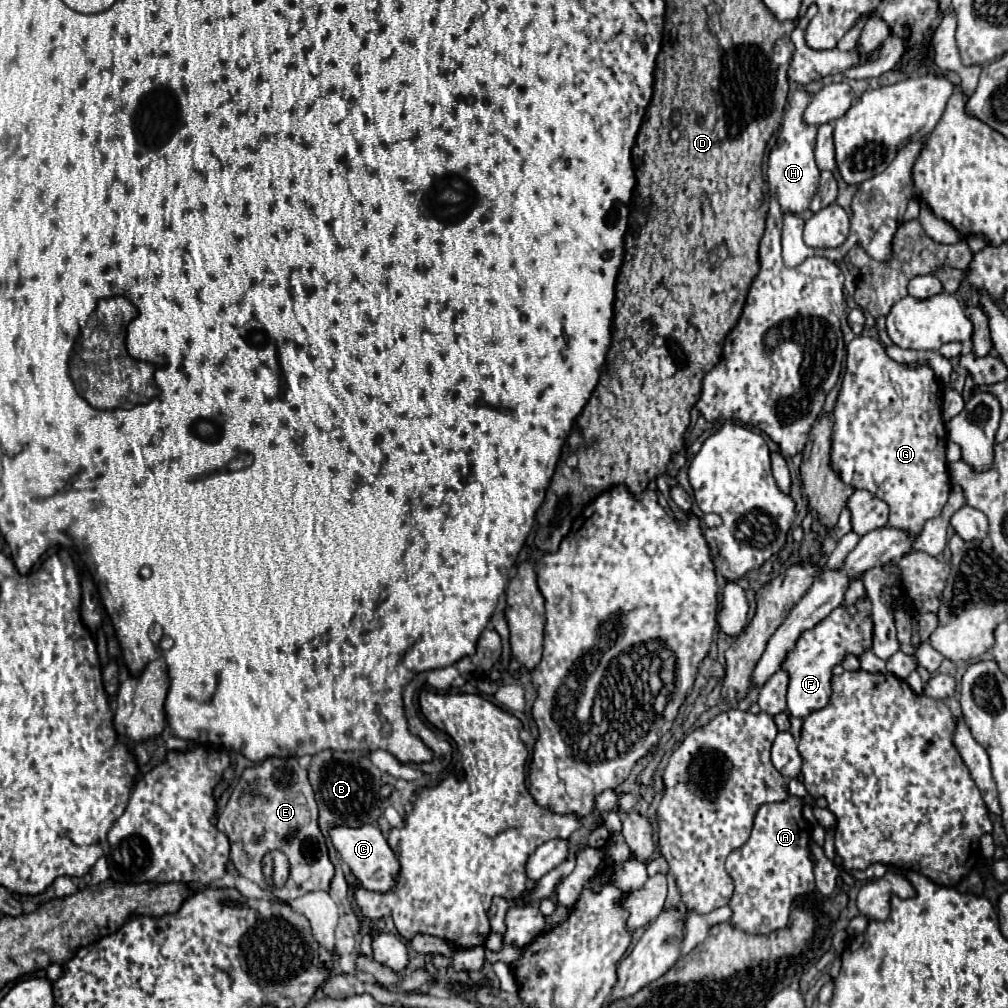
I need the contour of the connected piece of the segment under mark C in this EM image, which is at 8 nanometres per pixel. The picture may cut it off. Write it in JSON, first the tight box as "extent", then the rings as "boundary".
{"extent":[329,825,399,891],"boundary":[[[337,825],[337,827],[329,829],[329,835],[331,835],[333,847],[341,853],[343,861],[351,867],[353,875],[361,881],[361,885],[365,889],[387,891],[389,887],[393,887],[395,877],[399,873],[399,861],[377,825],[361,825],[361,827]]]}

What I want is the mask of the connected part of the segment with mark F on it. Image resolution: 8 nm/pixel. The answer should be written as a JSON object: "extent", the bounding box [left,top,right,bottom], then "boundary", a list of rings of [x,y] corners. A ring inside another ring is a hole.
{"extent":[781,597,873,717],"boundary":[[[859,597],[853,605],[839,605],[831,615],[821,619],[813,629],[807,629],[799,635],[795,649],[791,649],[781,665],[789,675],[787,689],[787,713],[791,717],[807,717],[813,711],[823,709],[829,703],[833,693],[831,677],[833,667],[841,665],[845,657],[861,657],[873,645],[873,619],[871,619],[871,601],[869,597]]]}

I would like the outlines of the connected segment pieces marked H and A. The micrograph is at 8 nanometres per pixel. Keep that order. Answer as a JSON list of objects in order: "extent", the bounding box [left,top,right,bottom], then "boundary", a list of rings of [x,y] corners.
[{"extent":[767,89,819,213],"boundary":[[[797,89],[787,105],[781,133],[777,139],[777,147],[769,153],[769,169],[767,169],[767,185],[775,199],[779,201],[783,211],[789,213],[803,213],[809,207],[811,197],[817,191],[819,185],[819,169],[813,159],[813,149],[815,149],[815,135],[817,127],[809,127],[803,123],[803,111],[809,105],[811,93],[805,89]]]},{"extent":[727,797,815,935],"boundary":[[[789,797],[787,803],[769,803],[759,809],[751,839],[727,857],[727,873],[733,877],[735,893],[729,907],[733,909],[731,923],[747,933],[767,935],[783,929],[789,919],[791,901],[797,895],[815,889],[813,861],[809,853],[811,827],[801,815],[803,803]]]}]

